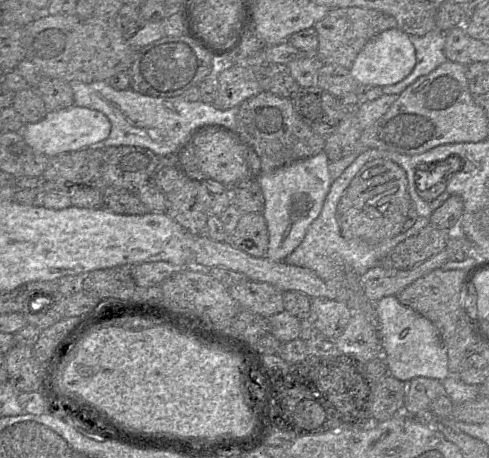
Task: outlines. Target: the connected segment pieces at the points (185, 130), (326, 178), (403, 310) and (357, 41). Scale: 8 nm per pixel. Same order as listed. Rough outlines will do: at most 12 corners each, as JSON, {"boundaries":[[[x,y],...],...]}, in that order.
{"boundaries":[[[107,81],[69,83],[74,105],[103,113],[102,148],[158,157],[195,126],[236,127],[237,108],[153,98]],[[320,152],[257,177],[268,259],[284,261],[333,182]],[[396,295],[378,300],[376,328],[389,375],[450,375],[429,319]],[[332,8],[314,28],[323,64],[351,69],[397,28],[380,10]]]}

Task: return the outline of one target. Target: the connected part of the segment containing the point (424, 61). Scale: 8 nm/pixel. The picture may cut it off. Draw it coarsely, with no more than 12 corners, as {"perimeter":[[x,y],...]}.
{"perimeter":[[446,33],[410,36],[416,64],[402,81],[383,87],[398,96],[448,59]]}

